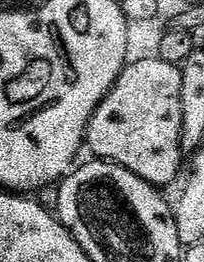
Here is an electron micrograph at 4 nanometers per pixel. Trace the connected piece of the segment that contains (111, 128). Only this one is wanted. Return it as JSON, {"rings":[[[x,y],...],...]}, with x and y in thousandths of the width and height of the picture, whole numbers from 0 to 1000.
{"rings":[[[770,218],[623,237],[559,313],[559,336],[525,355],[441,454],[422,485],[417,557],[446,561],[485,611],[588,630],[750,714],[814,721],[828,698],[873,698],[902,637],[887,294],[877,244]]]}

